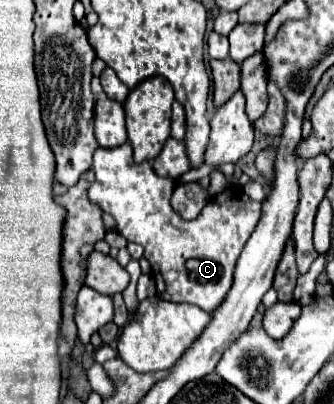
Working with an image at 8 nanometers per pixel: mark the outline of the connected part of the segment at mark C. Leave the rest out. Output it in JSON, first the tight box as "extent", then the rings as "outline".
{"extent":[88,142,262,314],"outline":[[[128,142],[118,148],[98,148],[92,170],[96,174],[88,192],[92,202],[114,216],[116,230],[128,242],[144,246],[158,296],[168,302],[190,302],[212,314],[232,288],[238,256],[260,220],[262,204],[250,200],[240,186],[230,186],[214,196],[216,200],[210,200],[196,220],[182,220],[170,208],[174,180],[160,178],[150,162],[136,164]]]}

